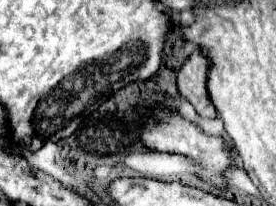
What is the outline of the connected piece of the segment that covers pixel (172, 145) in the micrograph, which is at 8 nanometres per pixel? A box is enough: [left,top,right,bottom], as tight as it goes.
[142,109,230,187]

